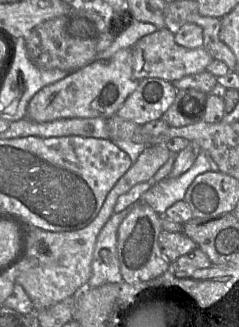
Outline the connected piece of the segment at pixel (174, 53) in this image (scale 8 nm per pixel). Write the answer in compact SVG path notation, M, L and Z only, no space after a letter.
M165 27L143 36L131 48L132 72L137 81L145 78L160 78L176 82L186 76L206 71L213 61L211 55L203 48L189 49L178 45L174 39L174 29Z

